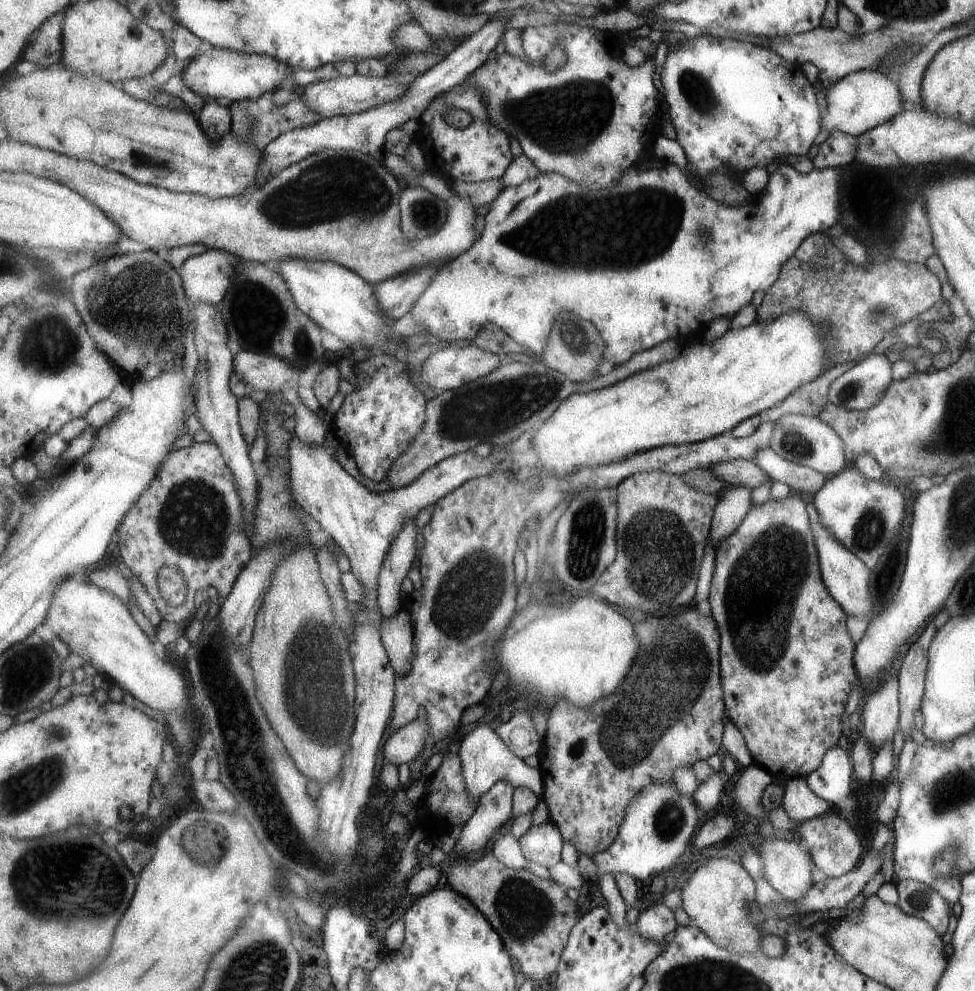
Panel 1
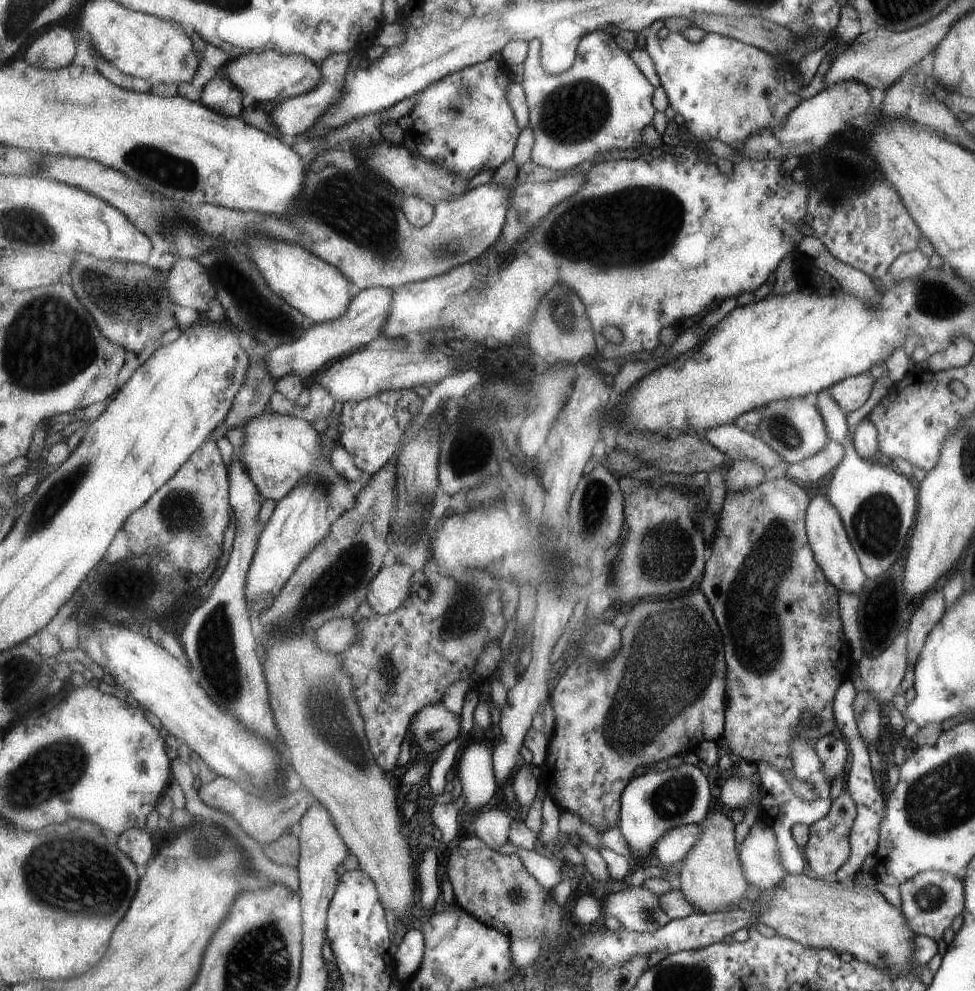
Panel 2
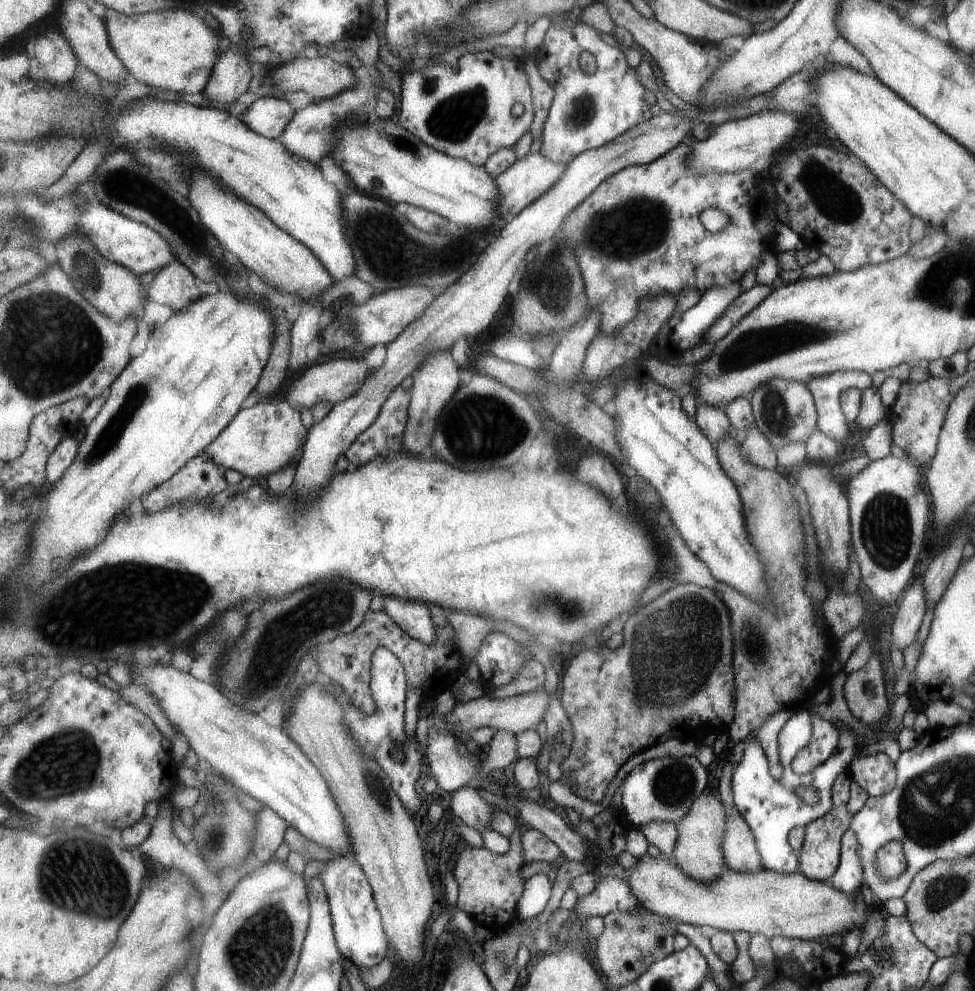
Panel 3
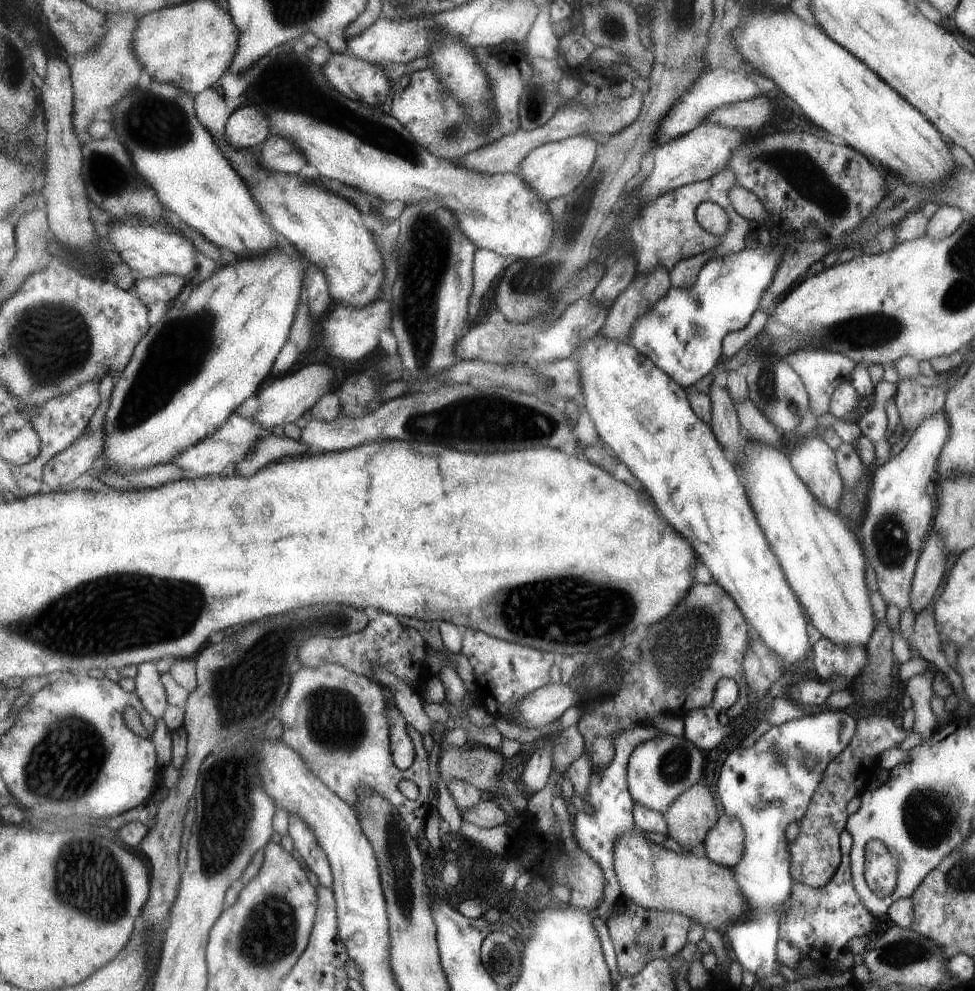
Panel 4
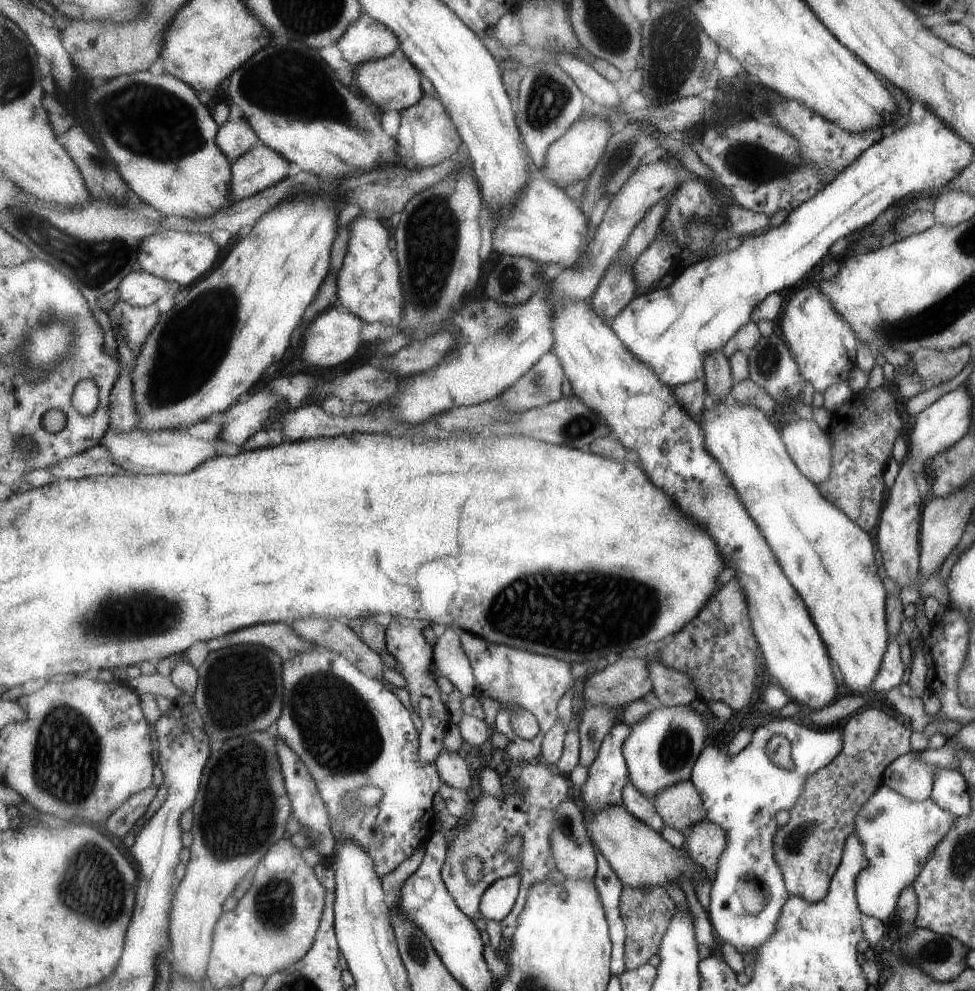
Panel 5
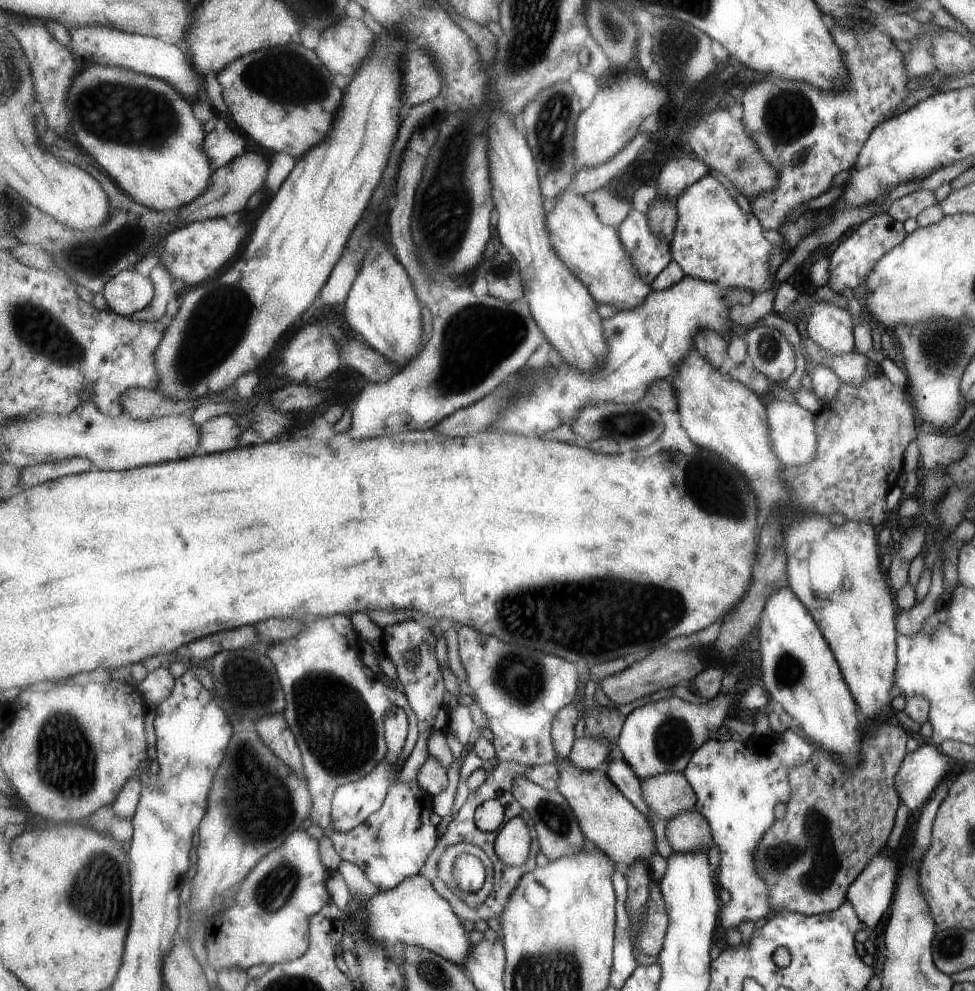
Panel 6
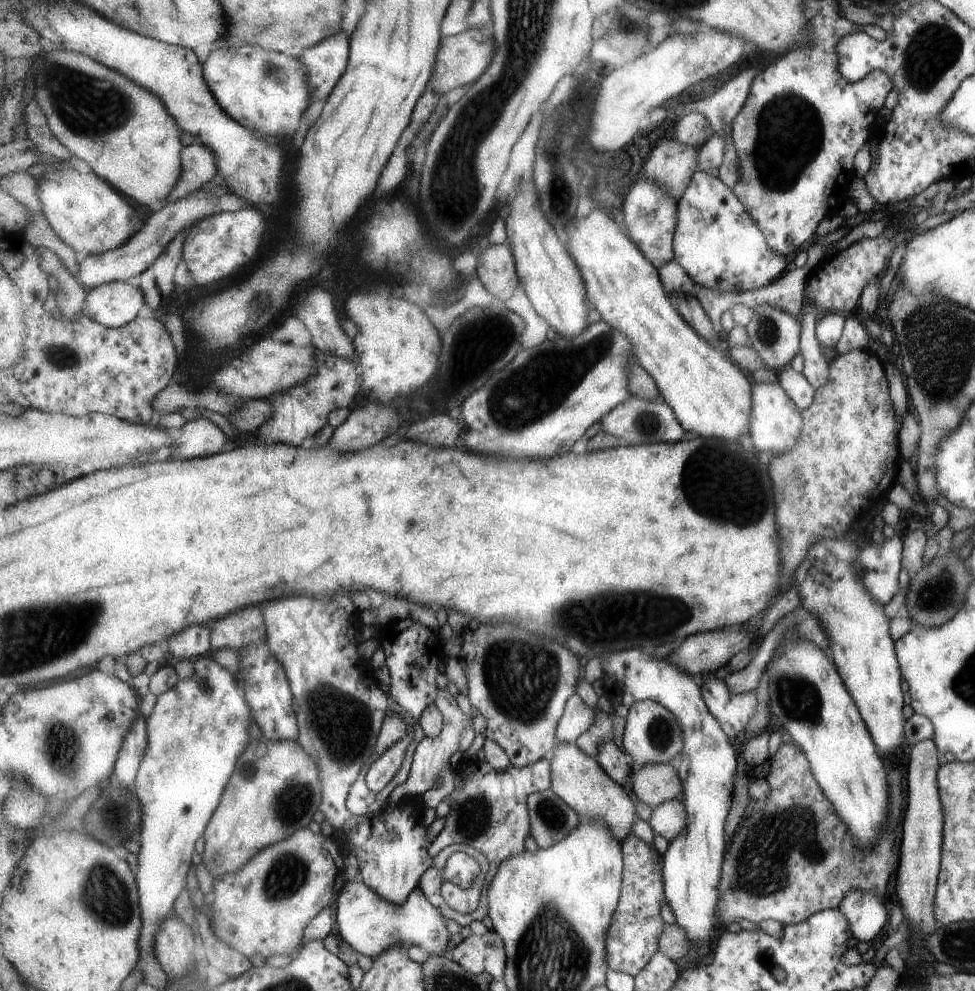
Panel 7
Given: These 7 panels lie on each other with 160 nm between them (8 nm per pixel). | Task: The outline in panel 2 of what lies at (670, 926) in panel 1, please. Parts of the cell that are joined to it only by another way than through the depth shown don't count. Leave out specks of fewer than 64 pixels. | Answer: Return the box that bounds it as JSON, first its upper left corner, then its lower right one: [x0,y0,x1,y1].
[602,885,672,933]

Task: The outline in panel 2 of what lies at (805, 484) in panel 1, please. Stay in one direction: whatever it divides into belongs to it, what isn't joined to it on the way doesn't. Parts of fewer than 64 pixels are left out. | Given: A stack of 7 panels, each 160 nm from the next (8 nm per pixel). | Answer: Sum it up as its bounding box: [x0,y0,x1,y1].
[704,424,783,471]

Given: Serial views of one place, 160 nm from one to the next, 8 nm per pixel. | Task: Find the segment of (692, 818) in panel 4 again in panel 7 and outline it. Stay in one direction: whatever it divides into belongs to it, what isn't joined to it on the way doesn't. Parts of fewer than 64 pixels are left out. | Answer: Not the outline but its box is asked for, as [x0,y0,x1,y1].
[632,763,685,808]

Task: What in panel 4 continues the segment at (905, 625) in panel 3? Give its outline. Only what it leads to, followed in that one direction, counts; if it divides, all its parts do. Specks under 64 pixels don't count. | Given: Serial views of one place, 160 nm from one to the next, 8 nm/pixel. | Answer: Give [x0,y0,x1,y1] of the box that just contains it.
[909,530,947,615]

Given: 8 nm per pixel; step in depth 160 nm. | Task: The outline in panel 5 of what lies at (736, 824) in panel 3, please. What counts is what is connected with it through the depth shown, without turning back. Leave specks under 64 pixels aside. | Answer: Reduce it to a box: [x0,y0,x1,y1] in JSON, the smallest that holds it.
[685,821,728,884]

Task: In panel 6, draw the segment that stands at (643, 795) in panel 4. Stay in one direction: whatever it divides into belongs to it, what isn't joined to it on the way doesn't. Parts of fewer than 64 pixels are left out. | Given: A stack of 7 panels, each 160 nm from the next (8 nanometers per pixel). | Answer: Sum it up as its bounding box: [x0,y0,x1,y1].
[617,688,739,780]

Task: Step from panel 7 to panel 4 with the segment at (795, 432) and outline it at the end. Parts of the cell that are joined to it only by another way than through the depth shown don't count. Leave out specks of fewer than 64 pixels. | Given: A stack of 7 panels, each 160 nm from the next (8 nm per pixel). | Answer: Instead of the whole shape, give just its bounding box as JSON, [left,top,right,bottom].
[790,434,844,513]

